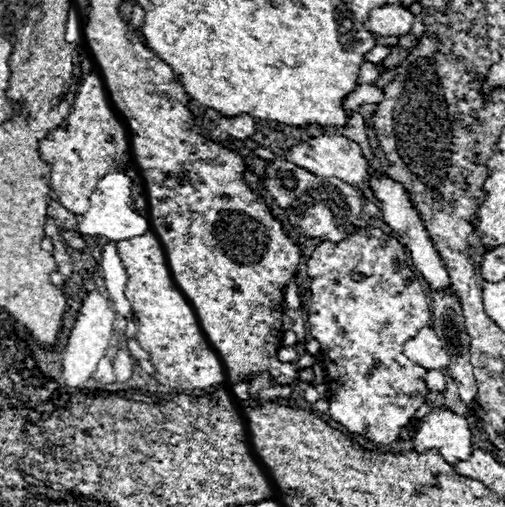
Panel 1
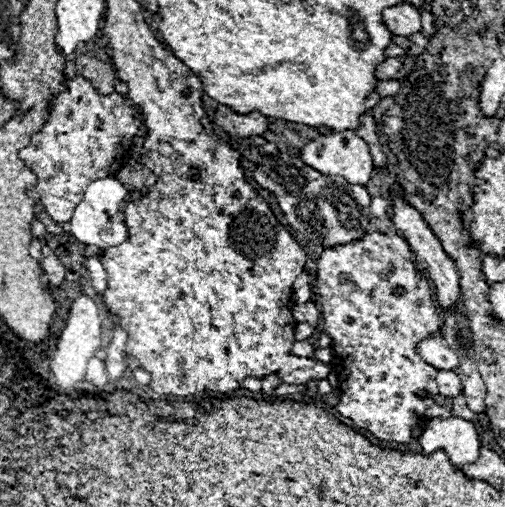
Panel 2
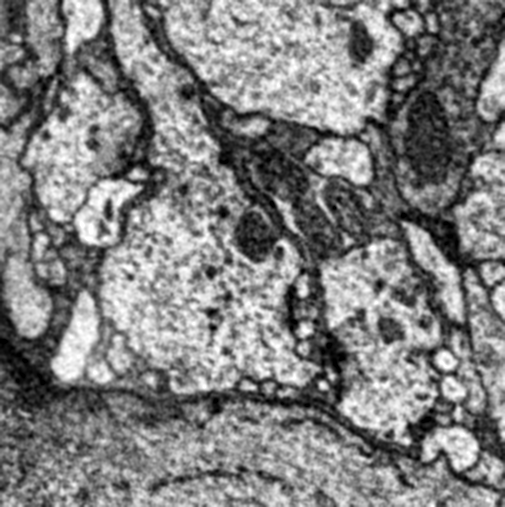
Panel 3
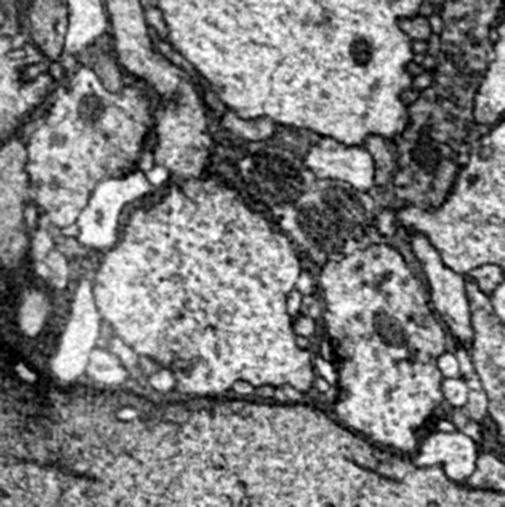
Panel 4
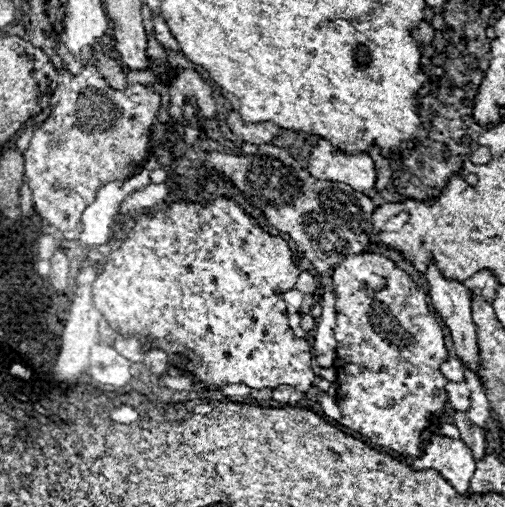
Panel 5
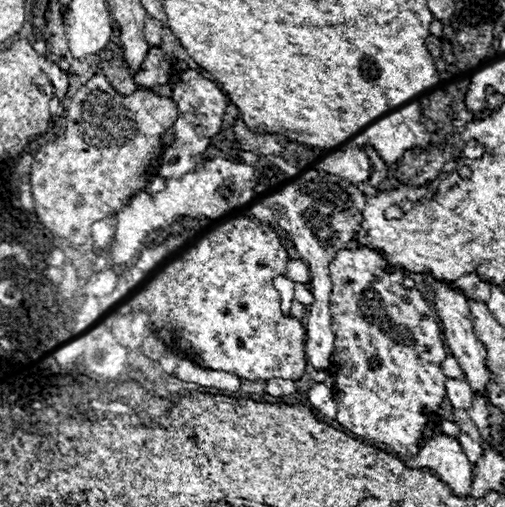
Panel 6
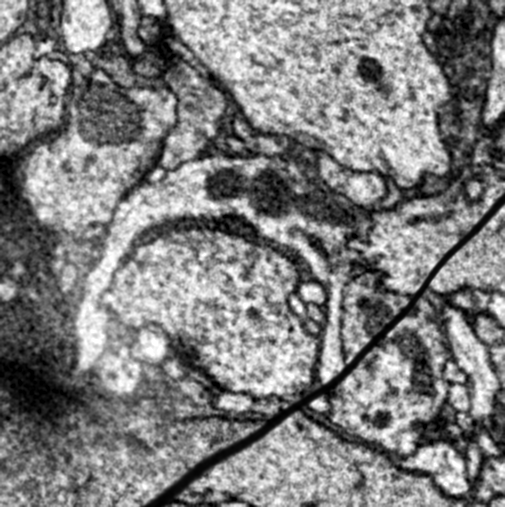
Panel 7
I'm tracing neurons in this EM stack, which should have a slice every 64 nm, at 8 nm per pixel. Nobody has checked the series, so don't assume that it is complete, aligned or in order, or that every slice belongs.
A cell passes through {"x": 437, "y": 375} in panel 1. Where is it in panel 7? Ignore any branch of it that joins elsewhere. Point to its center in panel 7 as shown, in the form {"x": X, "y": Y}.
{"x": 459, "y": 396}

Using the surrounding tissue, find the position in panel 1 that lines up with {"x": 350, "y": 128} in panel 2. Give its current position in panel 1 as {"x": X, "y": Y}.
{"x": 343, "y": 131}

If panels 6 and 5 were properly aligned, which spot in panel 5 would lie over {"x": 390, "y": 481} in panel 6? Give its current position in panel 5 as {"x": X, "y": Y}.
{"x": 393, "y": 486}

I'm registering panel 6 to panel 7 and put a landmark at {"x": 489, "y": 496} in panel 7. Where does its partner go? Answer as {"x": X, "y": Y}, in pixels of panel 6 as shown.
{"x": 492, "y": 498}

